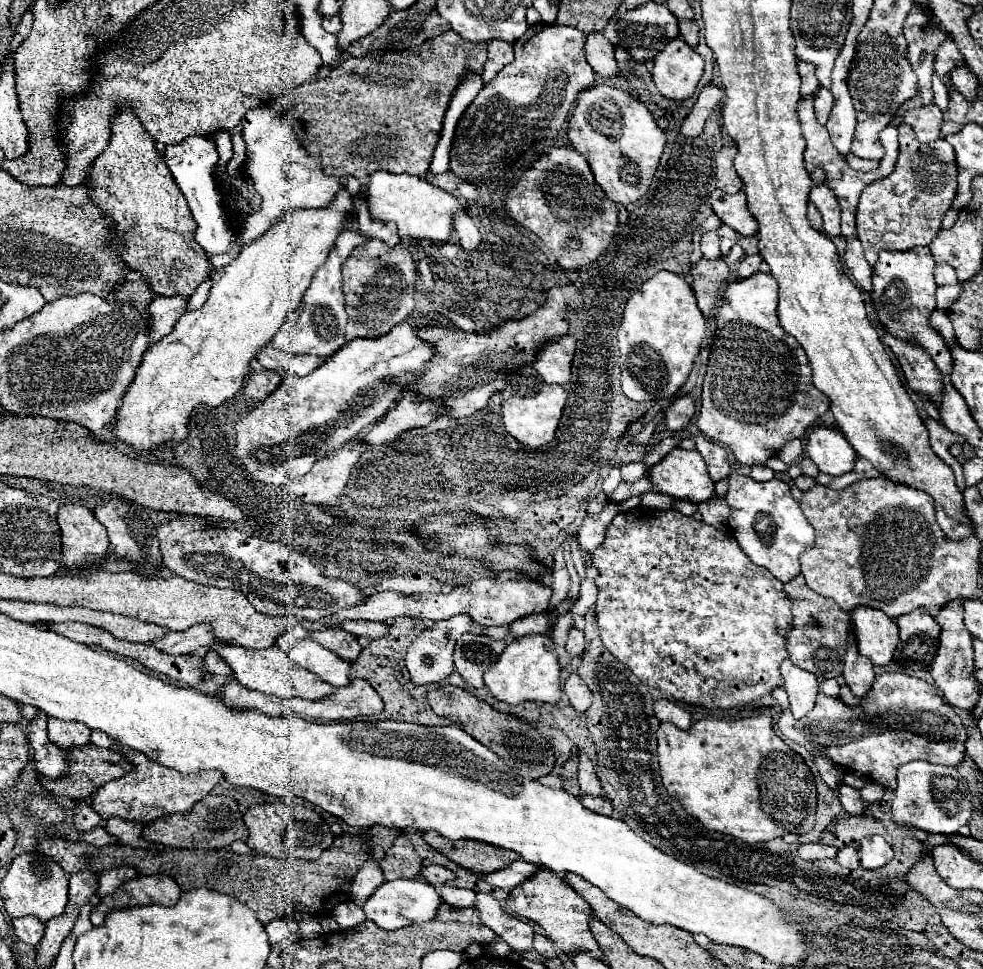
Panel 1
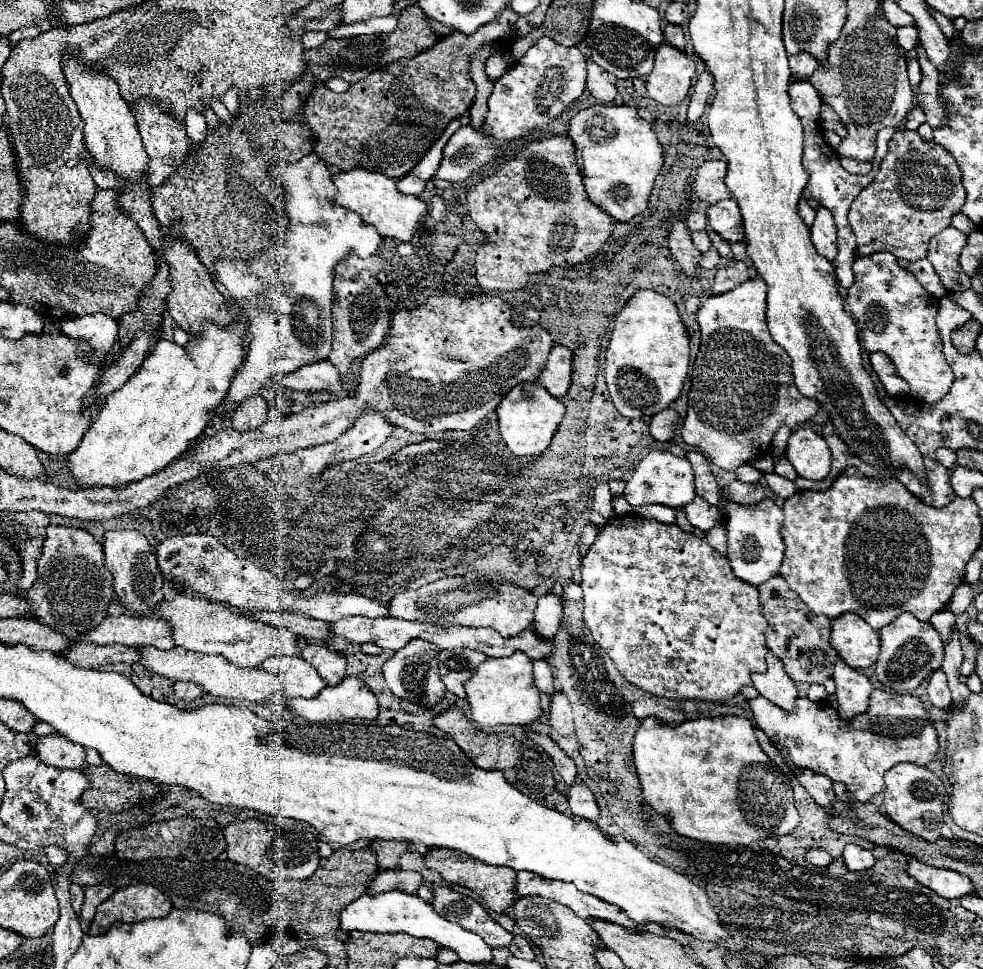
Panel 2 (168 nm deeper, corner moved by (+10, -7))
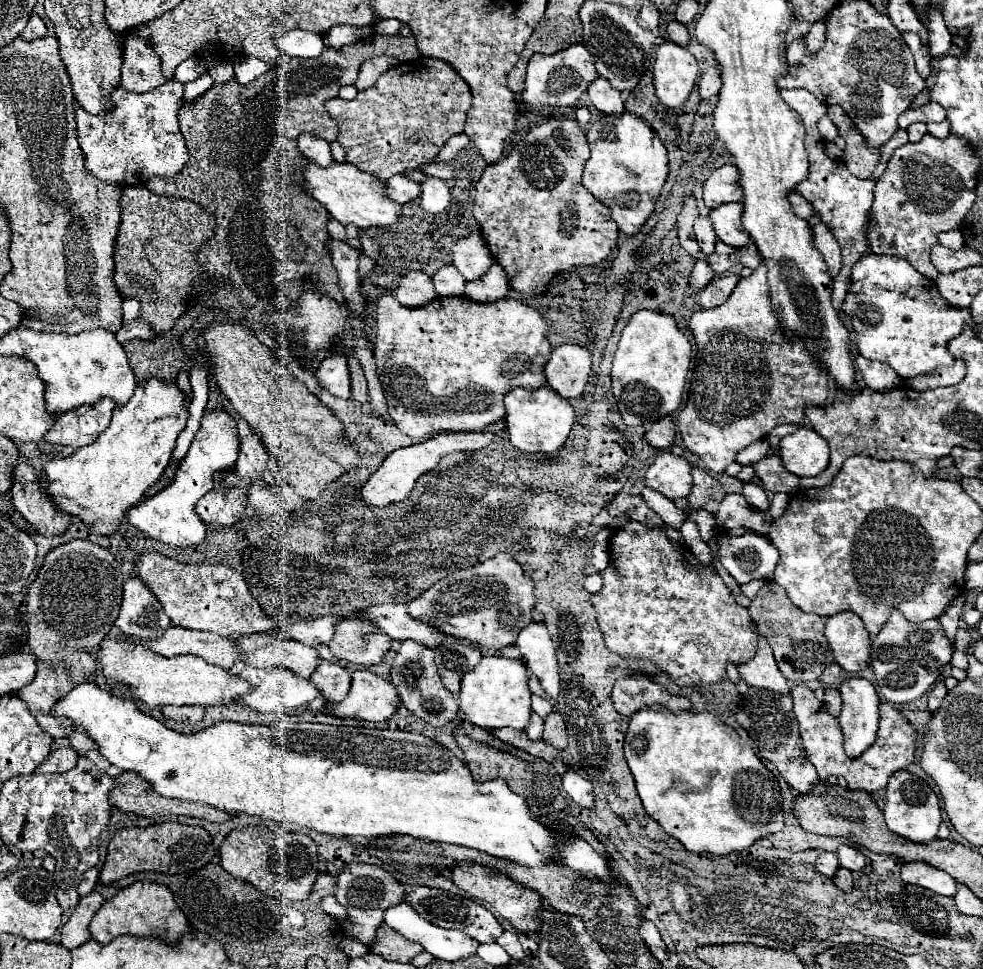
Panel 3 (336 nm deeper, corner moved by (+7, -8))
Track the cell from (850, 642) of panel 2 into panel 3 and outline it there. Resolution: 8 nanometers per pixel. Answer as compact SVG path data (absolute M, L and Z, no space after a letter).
M842 611L840 615L826 619L824 637L828 639L836 663L844 671L858 673L868 665L870 633L852 611Z

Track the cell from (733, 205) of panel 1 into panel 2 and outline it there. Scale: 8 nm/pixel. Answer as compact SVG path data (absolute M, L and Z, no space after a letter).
M723 200L707 210L709 226L727 242L741 242L745 238L743 234L743 222L739 214L739 206L735 200Z

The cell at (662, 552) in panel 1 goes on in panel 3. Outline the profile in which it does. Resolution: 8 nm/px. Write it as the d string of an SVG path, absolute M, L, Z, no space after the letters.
M628 521L610 539L610 565L602 571L604 589L592 595L598 611L598 623L606 647L620 655L636 655L654 661L676 685L720 683L726 675L726 661L742 663L756 653L756 625L748 609L734 603L732 591L724 585L714 567L696 571L696 557L686 545L672 543L664 529L650 529L642 523Z

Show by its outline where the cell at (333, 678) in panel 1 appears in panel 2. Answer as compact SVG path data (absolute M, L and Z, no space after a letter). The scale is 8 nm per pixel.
M273 656L263 662L263 670L283 676L283 698L313 698L327 686L323 678L319 678L319 672L301 656Z

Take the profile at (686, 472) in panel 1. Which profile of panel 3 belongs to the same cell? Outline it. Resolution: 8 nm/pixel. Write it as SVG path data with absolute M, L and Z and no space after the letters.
M662 451L646 471L646 485L668 499L686 497L692 489L690 463L670 451Z

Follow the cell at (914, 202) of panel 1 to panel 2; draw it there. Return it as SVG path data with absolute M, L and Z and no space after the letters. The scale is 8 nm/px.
M897 130L889 142L889 154L881 162L875 180L865 186L849 210L849 226L857 238L857 254L891 252L895 258L921 260L931 236L949 226L953 214L965 202L961 170L955 158L937 142L923 142L913 130Z

